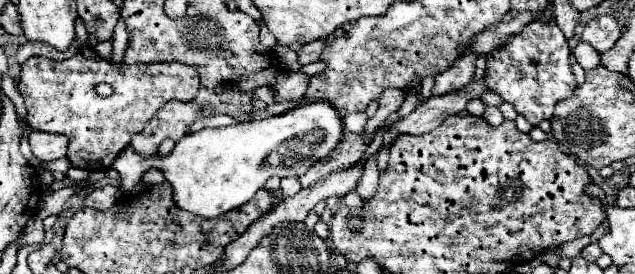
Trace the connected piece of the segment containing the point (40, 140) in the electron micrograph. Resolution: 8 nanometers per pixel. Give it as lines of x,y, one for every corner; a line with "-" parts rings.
31,130
29,144
31,144
33,154
39,160
49,162
49,160
59,160
67,154
69,140
61,134
45,134
45,132
39,132
39,130

